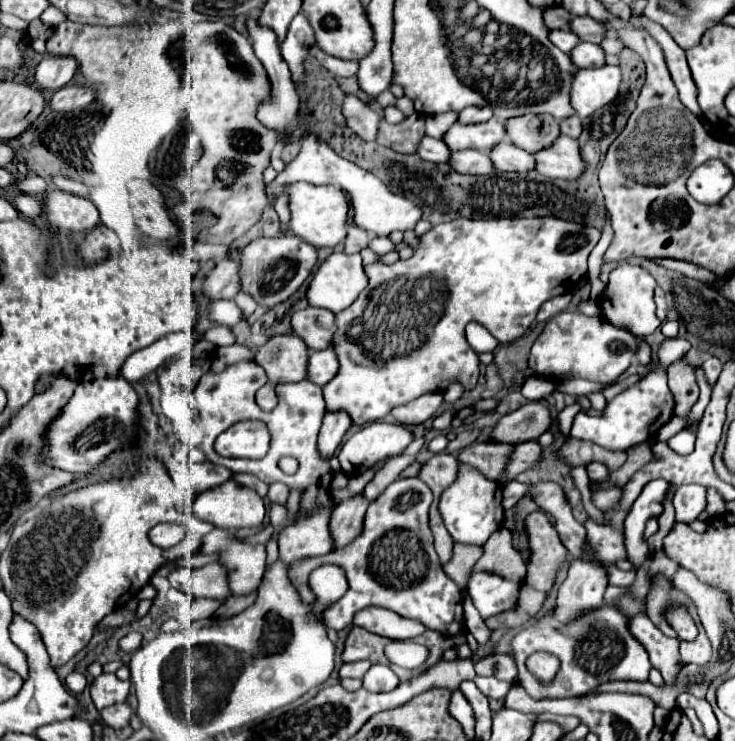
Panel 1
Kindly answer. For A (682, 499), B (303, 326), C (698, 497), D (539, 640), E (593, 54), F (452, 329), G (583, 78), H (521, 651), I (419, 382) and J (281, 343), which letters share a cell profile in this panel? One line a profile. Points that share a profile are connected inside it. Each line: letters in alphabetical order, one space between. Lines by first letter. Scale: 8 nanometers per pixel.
A C
B
D H
E
F I
G
J

